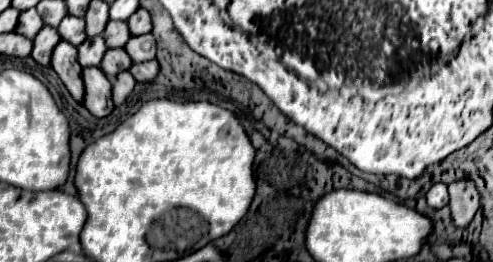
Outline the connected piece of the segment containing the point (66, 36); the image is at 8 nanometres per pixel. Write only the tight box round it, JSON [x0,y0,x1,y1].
[59,16,87,46]

